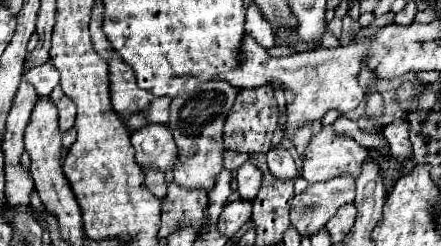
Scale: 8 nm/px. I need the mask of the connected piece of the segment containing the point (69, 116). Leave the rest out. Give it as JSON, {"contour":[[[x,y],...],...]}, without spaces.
{"contour":[[[59,87],[53,89],[51,99],[53,99],[53,103],[59,109],[59,125],[61,125],[61,131],[69,131],[73,127],[73,123],[75,123],[75,103]]]}

